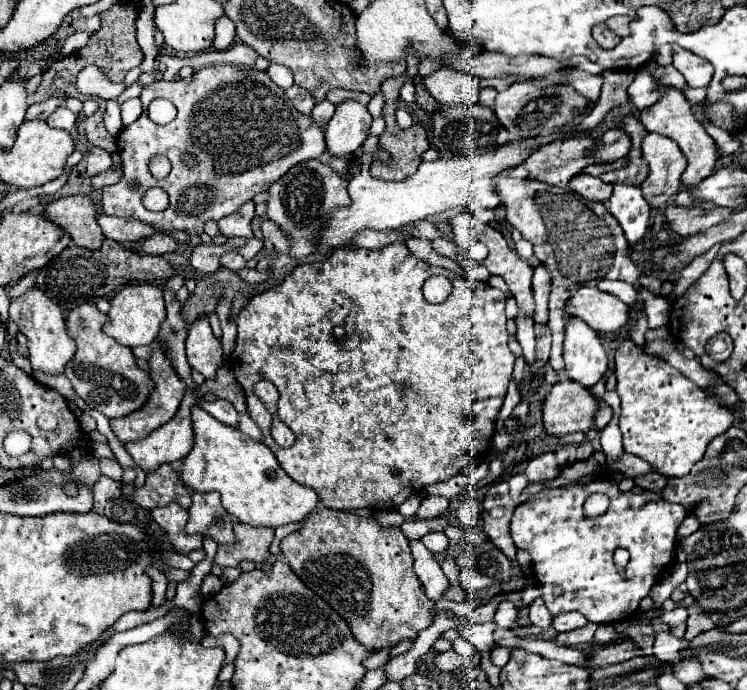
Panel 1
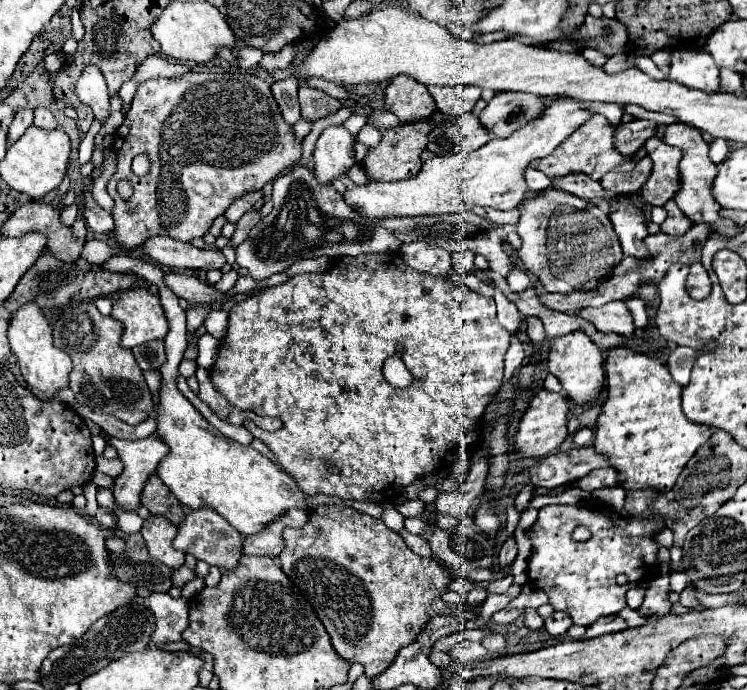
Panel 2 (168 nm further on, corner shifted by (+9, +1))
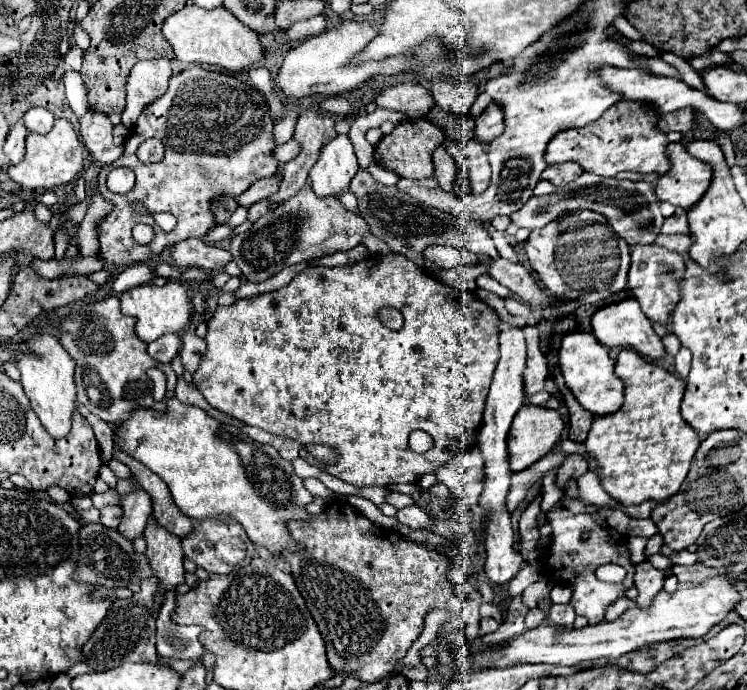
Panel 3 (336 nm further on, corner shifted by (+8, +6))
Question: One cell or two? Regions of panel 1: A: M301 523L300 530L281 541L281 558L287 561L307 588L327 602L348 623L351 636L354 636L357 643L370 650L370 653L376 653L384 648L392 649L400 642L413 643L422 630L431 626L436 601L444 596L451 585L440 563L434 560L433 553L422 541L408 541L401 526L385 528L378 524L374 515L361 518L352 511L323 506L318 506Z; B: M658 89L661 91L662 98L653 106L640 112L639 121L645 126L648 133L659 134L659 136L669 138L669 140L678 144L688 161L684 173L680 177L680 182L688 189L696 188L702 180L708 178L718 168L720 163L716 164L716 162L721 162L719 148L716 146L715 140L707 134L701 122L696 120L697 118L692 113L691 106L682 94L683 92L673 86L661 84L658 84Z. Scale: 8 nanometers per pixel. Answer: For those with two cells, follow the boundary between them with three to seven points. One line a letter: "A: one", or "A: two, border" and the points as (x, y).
A: two, border (409, 541), (408, 544), (413, 558), (413, 570), (419, 579), (425, 595), (435, 601)
B: one

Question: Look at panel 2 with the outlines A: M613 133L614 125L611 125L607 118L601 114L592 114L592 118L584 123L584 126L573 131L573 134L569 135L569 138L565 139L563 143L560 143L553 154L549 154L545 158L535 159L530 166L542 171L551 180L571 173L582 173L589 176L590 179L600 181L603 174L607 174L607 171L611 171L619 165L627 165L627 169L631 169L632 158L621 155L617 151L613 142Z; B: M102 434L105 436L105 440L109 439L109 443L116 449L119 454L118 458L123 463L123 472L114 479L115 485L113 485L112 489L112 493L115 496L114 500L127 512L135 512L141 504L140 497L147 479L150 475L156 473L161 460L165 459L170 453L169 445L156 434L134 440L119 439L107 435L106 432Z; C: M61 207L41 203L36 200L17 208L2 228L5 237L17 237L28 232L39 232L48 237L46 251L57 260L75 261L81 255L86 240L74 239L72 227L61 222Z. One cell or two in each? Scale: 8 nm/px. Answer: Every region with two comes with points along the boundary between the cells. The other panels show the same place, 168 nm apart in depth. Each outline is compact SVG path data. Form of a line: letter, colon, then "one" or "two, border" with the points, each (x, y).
A: one
B: one
C: one

